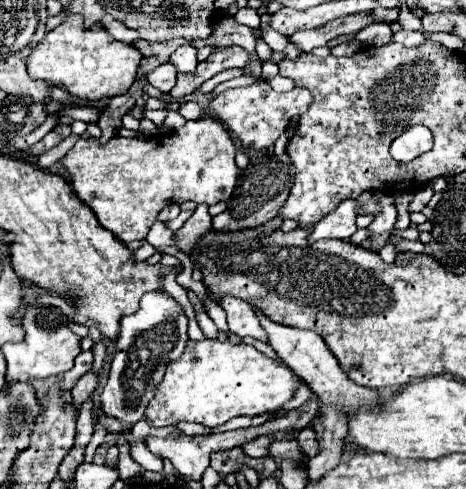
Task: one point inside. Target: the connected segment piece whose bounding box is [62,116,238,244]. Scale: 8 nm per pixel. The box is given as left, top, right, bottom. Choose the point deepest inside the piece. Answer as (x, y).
(126, 182)

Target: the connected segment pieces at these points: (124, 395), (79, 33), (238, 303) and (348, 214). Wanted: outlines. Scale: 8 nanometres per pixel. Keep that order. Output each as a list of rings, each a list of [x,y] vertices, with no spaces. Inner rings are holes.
[[[148,292],[140,300],[140,310],[130,316],[122,316],[120,326],[122,326],[122,332],[116,342],[116,354],[110,368],[110,378],[102,392],[102,410],[106,416],[112,416],[122,422],[120,432],[126,436],[132,460],[138,462],[144,470],[160,472],[162,458],[148,450],[146,438],[134,438],[130,432],[132,432],[132,426],[144,416],[146,404],[154,396],[152,394],[154,384],[162,380],[162,372],[166,364],[182,356],[184,346],[188,342],[188,332],[186,332],[188,318],[182,306],[166,292]]]
[[[68,16],[34,48],[28,60],[28,72],[32,78],[66,88],[66,92],[76,98],[100,100],[126,94],[136,78],[140,60],[142,54],[134,46],[114,40],[102,24],[94,24],[86,30],[82,16]]]
[[[226,298],[220,302],[220,306],[226,310],[228,314],[228,328],[230,332],[238,334],[238,336],[252,336],[256,340],[268,342],[268,336],[264,332],[264,328],[260,326],[260,320],[256,316],[256,312],[242,300],[234,300],[234,298]]]
[[[346,200],[342,202],[334,212],[326,214],[310,234],[310,242],[318,242],[322,238],[336,238],[336,240],[350,240],[350,236],[358,230],[356,228],[356,216],[358,216],[360,202],[358,200]]]

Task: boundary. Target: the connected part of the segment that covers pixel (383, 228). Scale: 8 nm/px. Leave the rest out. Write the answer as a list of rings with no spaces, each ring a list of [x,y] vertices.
[[[382,194],[378,198],[380,202],[380,210],[376,212],[376,218],[374,222],[370,224],[370,232],[372,232],[372,238],[382,234],[382,232],[392,232],[394,230],[394,224],[396,224],[396,206],[394,206],[394,196],[390,194]]]

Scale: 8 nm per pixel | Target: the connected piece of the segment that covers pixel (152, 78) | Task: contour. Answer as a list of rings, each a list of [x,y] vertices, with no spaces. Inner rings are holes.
[[[164,62],[148,74],[148,82],[168,94],[176,84],[176,68],[170,62]]]

